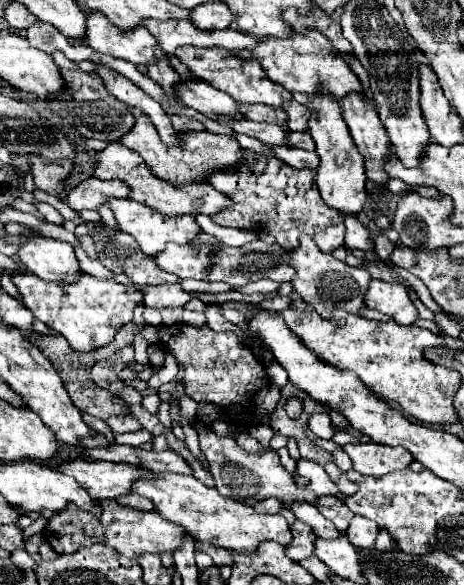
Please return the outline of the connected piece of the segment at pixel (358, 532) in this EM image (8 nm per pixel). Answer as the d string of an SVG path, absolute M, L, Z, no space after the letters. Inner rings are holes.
M354 515L346 533L348 533L348 539L354 547L368 549L368 547L374 547L374 541L378 535L378 525L362 515Z

